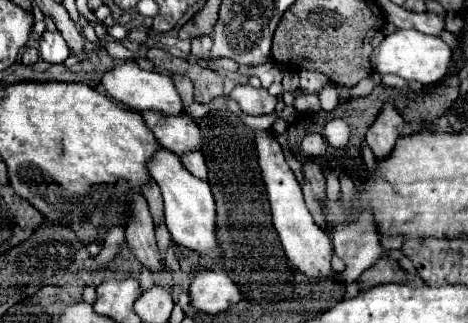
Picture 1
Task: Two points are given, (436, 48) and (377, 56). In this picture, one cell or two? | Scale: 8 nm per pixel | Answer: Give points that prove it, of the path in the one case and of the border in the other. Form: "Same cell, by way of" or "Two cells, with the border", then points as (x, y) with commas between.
Same cell, by way of (409, 58)

